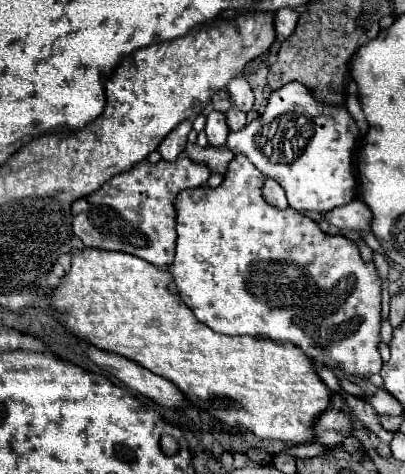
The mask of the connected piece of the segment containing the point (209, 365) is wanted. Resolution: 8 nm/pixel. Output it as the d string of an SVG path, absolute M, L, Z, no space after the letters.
M86 247L82 253L72 255L72 267L64 275L64 281L54 289L50 305L54 307L56 319L66 323L76 337L86 339L104 351L132 359L172 381L192 405L208 411L222 423L240 431L250 431L262 439L290 444L315 442L314 427L318 417L330 407L330 389L318 377L314 361L290 341L258 339L250 335L230 337L212 331L194 317L190 307L178 299L178 293L170 287L170 271L162 271L134 255Z

